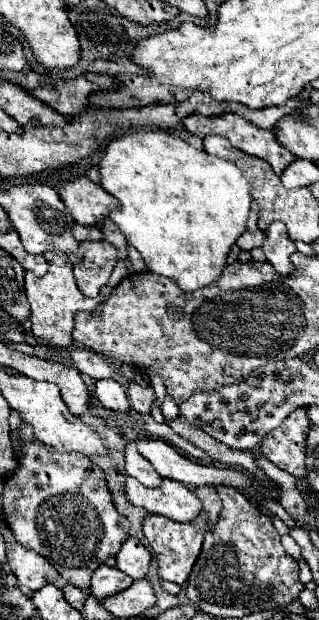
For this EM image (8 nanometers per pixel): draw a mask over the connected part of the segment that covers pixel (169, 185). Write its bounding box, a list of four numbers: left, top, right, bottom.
[100,129,252,291]

